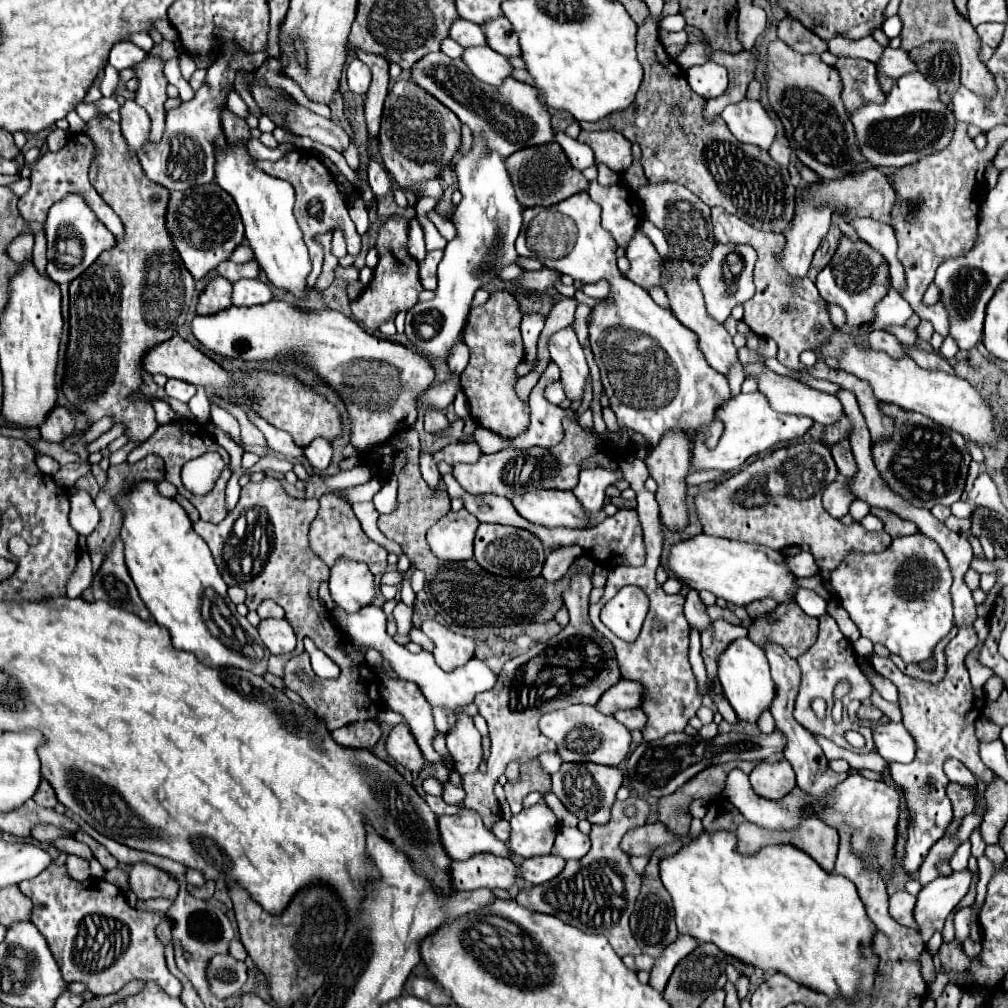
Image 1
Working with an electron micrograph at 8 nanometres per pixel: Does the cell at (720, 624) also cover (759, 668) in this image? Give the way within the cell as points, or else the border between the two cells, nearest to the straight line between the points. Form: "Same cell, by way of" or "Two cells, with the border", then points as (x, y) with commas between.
Two cells, with the border (717, 681), (719, 657), (727, 650), (727, 647), (729, 647), (729, 645), (733, 643), (733, 641), (748, 636)

